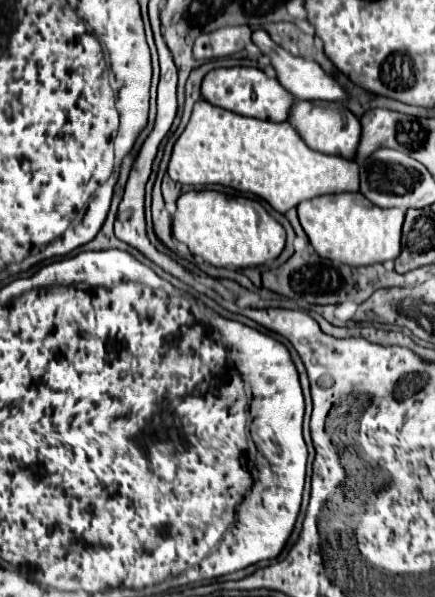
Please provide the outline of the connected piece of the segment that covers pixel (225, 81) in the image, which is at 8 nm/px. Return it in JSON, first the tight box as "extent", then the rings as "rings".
{"extent":[201,67,295,121],"rings":[[[231,67],[231,69],[213,69],[203,77],[201,97],[211,105],[241,113],[245,117],[265,119],[265,121],[285,121],[289,107],[295,103],[293,95],[287,93],[277,79],[269,79],[263,71],[255,67]]]}

